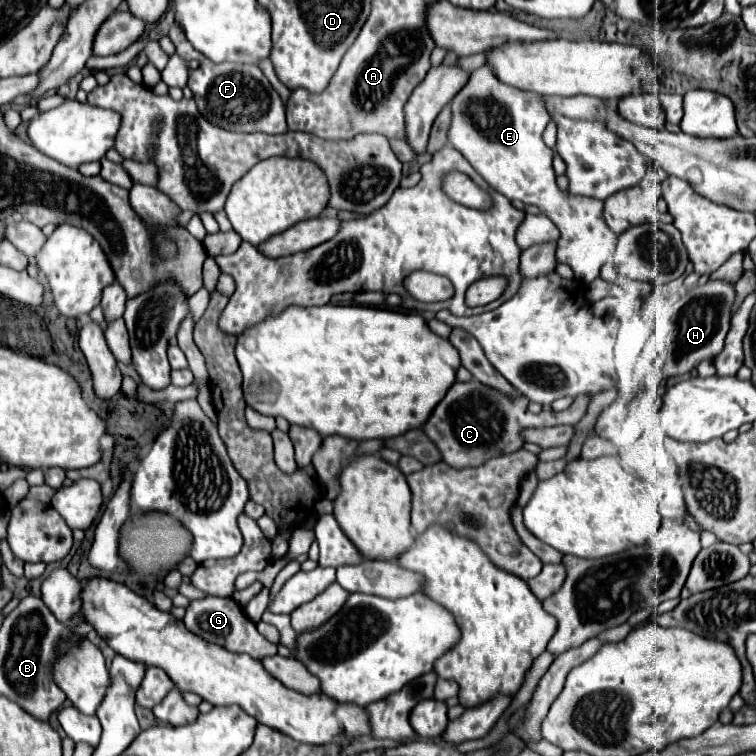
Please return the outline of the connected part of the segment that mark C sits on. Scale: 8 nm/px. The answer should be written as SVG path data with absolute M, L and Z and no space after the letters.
M478 380L470 382L456 382L446 396L440 400L440 404L434 408L426 424L422 426L428 438L436 442L442 460L452 466L452 468L472 468L480 466L486 460L498 456L498 454L508 454L516 452L522 448L524 440L520 438L520 430L528 426L558 426L558 424L576 424L584 418L588 404L590 404L590 394L578 396L574 404L564 410L564 412L540 412L532 414L528 412L528 398L518 396L516 400L506 398L494 388L488 388L480 384Z

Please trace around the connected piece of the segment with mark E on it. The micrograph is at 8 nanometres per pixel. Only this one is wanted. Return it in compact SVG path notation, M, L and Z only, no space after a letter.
M482 66L472 72L468 84L452 98L450 108L452 108L452 122L448 128L448 142L456 150L460 150L460 154L464 154L464 158L476 168L476 172L486 182L490 182L492 188L504 194L508 200L522 200L524 204L540 206L544 214L560 230L560 246L556 250L556 260L562 264L568 264L574 270L576 280L584 284L590 284L592 280L596 280L600 274L600 268L606 264L608 256L614 252L618 236L602 220L602 206L604 206L602 200L570 198L558 188L554 168L552 168L554 152L542 140L542 132L550 122L550 114L544 110L544 98L532 92L516 90L514 86L500 82L492 74L490 66Z

